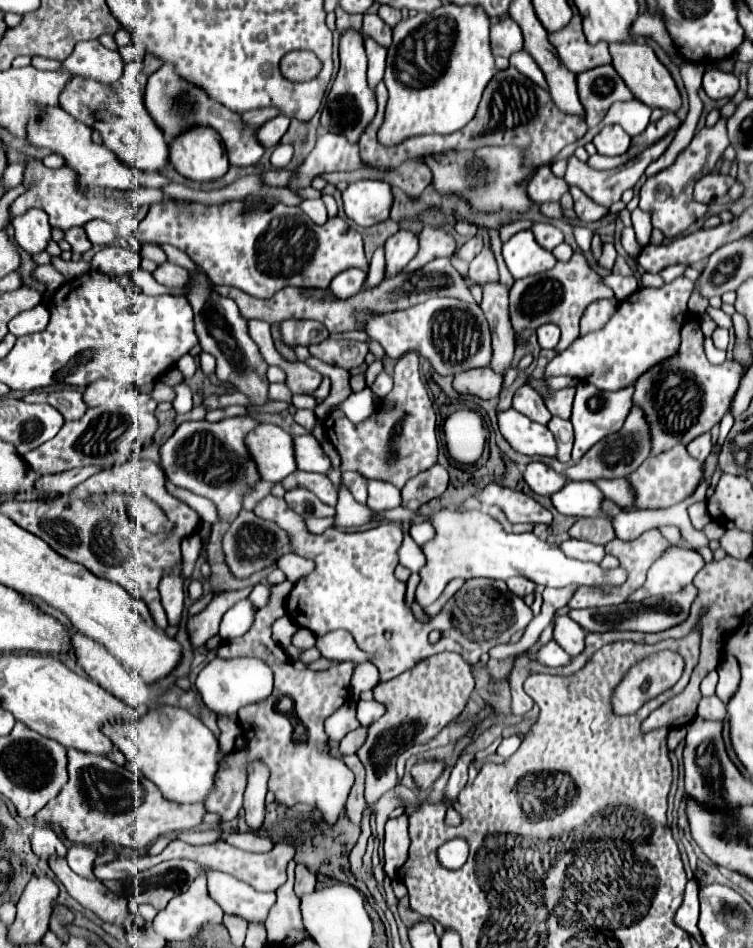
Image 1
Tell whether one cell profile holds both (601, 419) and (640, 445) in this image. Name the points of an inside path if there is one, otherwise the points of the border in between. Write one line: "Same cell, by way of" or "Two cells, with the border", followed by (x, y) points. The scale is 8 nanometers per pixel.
Two cells, with the border (574, 464), (580, 462), (580, 459), (594, 445), (604, 440), (604, 437), (620, 431), (633, 406)

